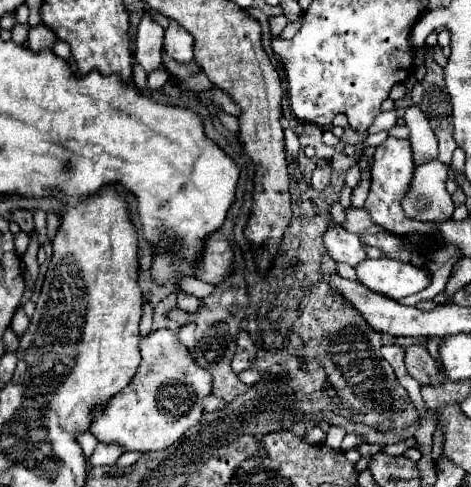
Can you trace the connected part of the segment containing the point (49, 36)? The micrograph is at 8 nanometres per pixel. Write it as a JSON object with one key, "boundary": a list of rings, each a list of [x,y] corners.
{"boundary":[[[37,24],[37,26],[33,26],[33,28],[29,28],[29,48],[31,50],[41,50],[41,48],[53,48],[53,44],[57,42],[57,36],[51,32],[51,30],[47,30],[47,26],[41,26],[41,24]]]}

